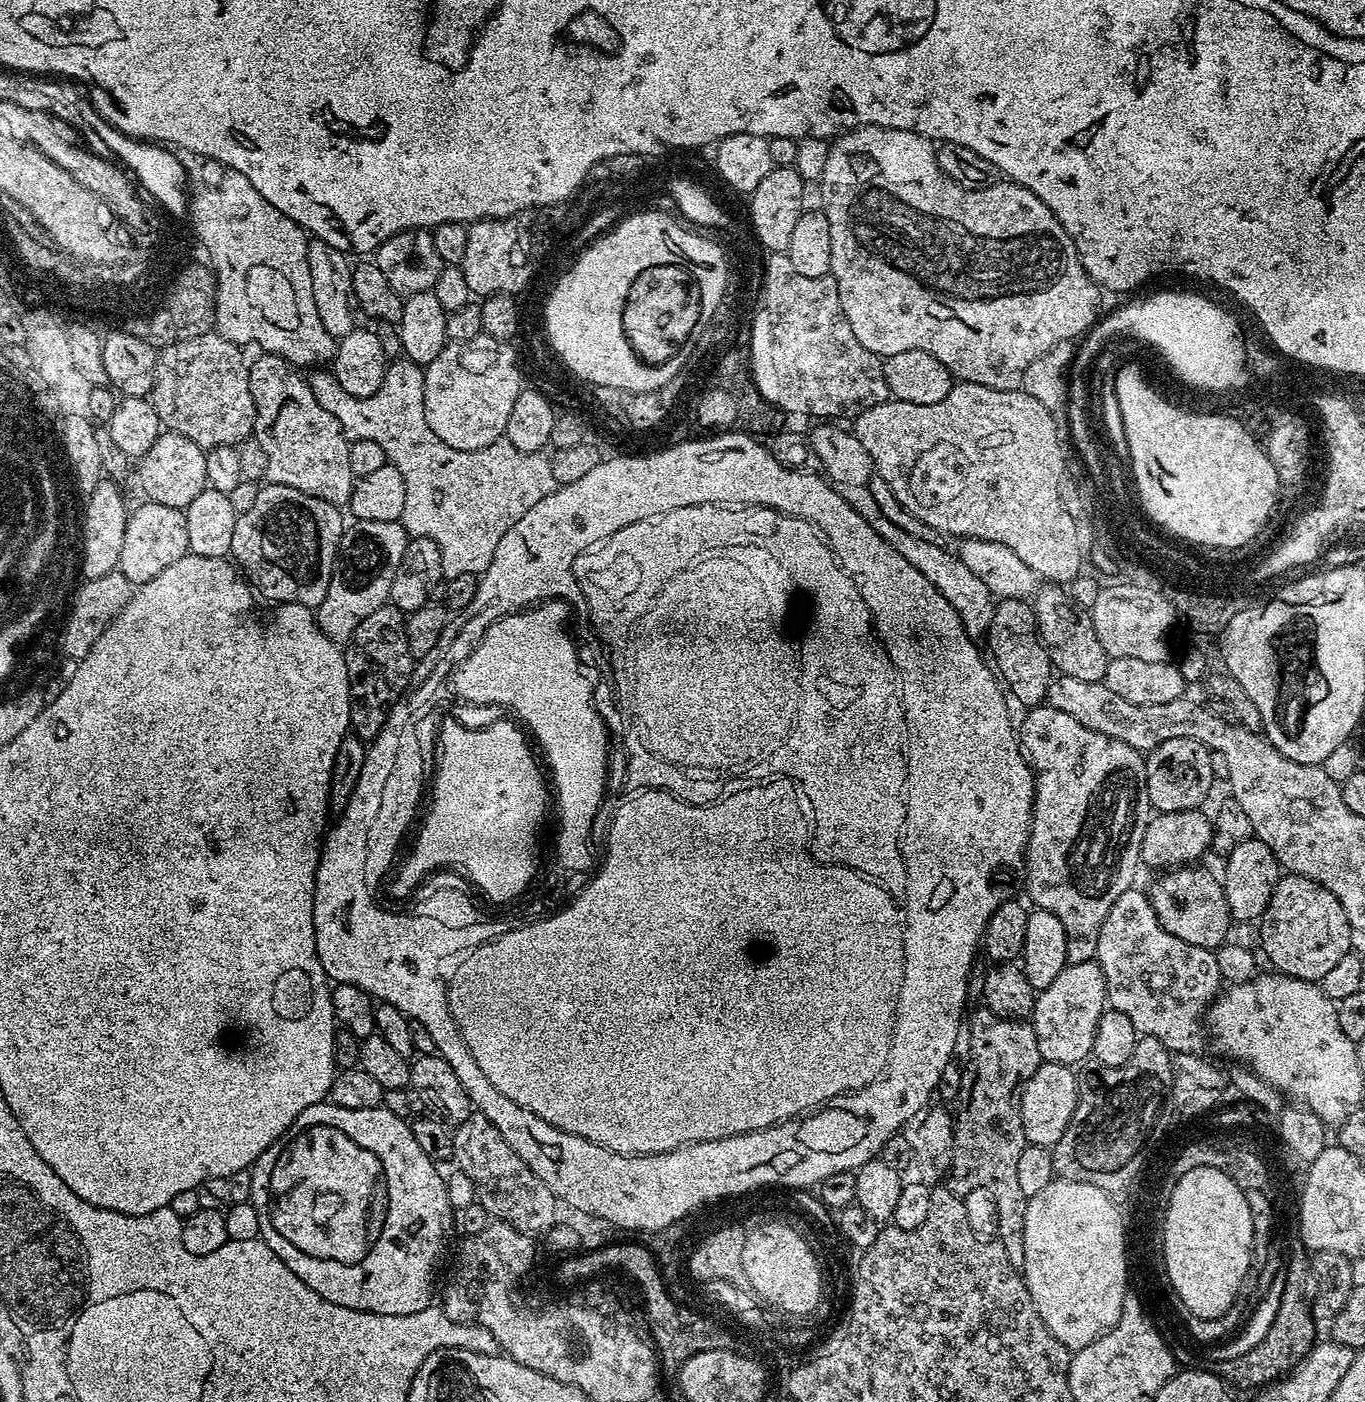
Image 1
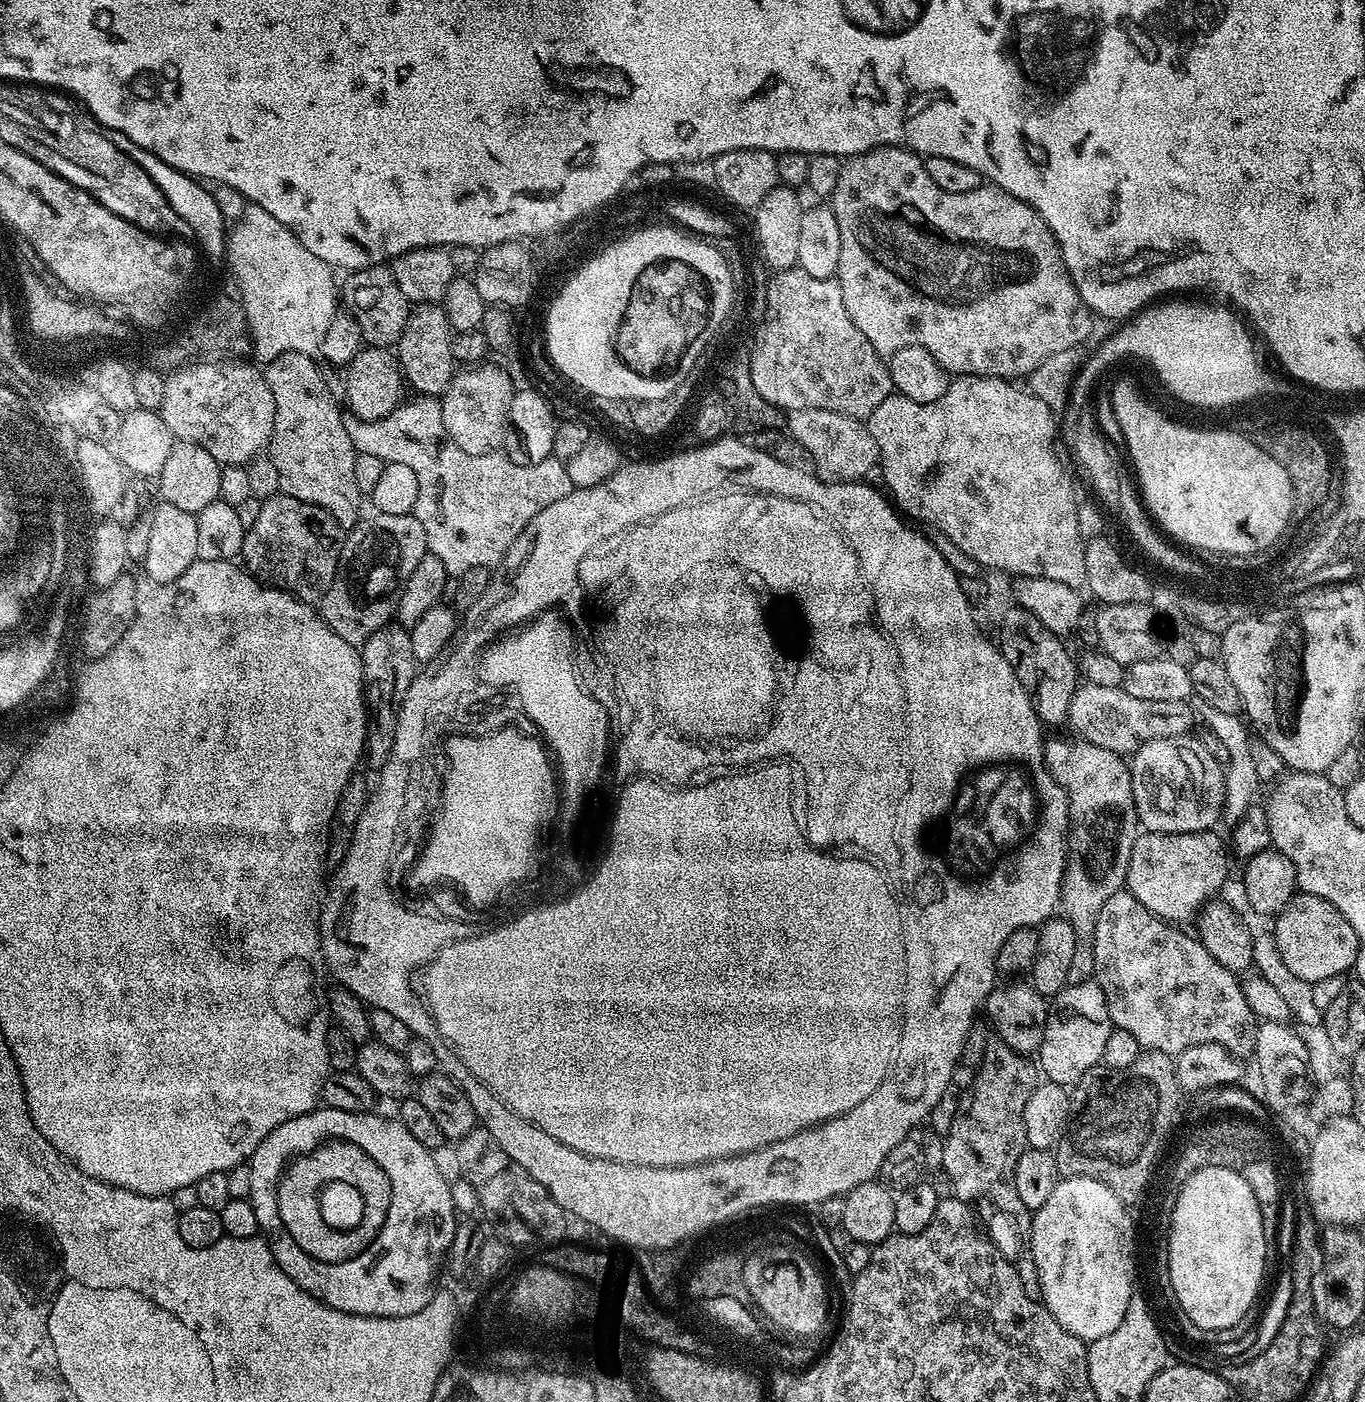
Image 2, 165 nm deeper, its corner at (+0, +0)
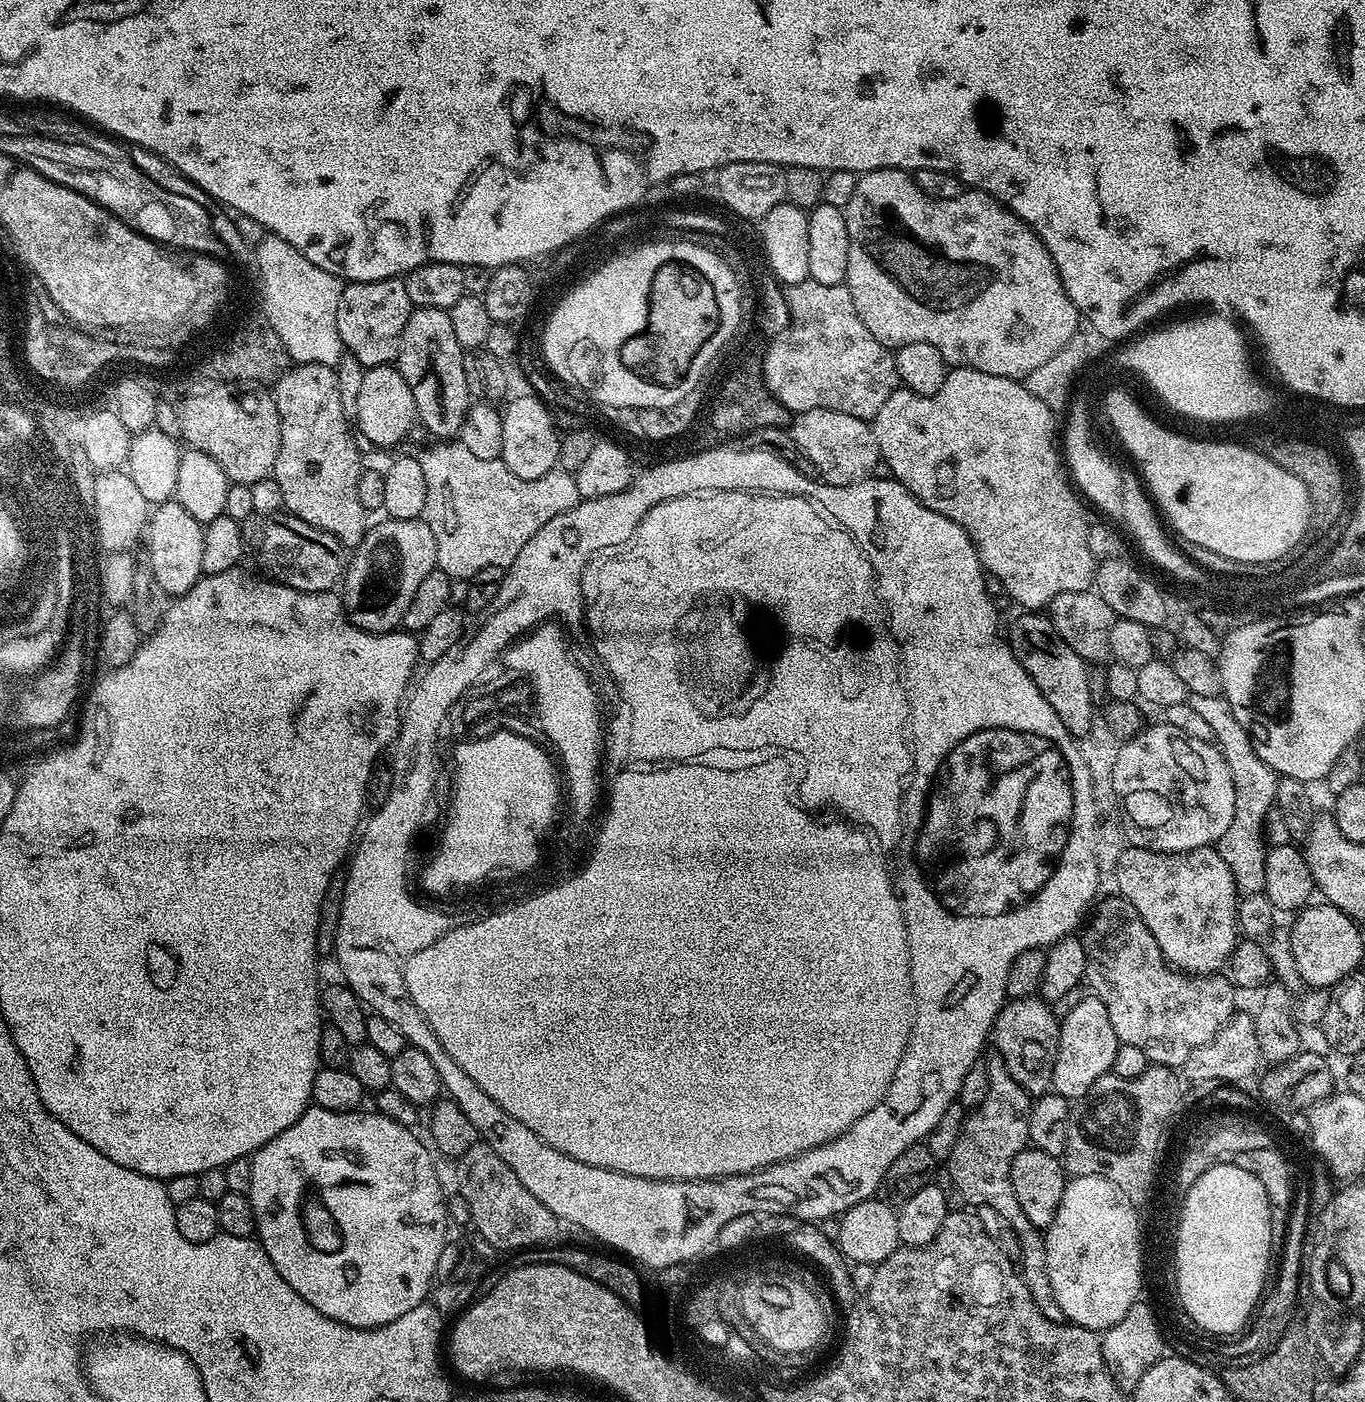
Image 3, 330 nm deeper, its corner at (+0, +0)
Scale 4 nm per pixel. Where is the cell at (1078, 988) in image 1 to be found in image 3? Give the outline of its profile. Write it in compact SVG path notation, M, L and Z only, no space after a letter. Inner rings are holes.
M1088 994L1085 1000L1078 1001L1062 1016L1059 1026L1060 1045L1056 1047L1056 1055L1050 1064L1050 1084L1055 1095L1076 1102L1087 1095L1100 1076L1111 1073L1114 1054L1118 1054L1121 1043L1114 1034L1114 1025L1110 1023L1110 1014L1106 1014L1106 1006L1095 994Z

